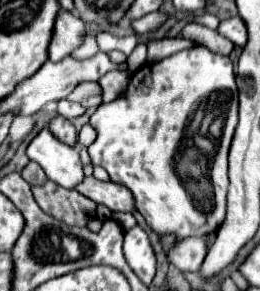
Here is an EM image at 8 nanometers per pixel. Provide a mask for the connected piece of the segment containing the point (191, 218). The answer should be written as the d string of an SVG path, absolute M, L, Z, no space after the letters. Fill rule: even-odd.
M195 46L191 50L177 52L161 62L145 64L137 72L133 72L127 90L115 98L113 102L103 102L93 114L91 114L91 126L97 130L95 142L89 146L91 162L97 166L103 166L113 182L119 182L127 186L135 196L135 206L147 220L153 232L157 232L161 238L167 234L175 236L175 242L181 242L189 236L207 236L225 220L225 194L227 194L227 152L229 142L233 138L233 130L237 124L237 86L235 86L235 72L229 56L211 52L205 46ZM211 94L227 94L227 108L225 108L225 122L221 130L221 140L215 150L215 156L207 164L209 172L209 186L199 186L195 192L191 192L183 180L175 172L175 154L179 152L185 126L189 118L201 108L203 102L209 100Z

